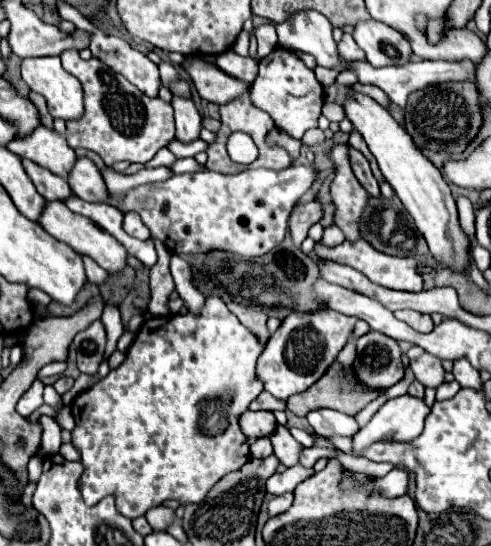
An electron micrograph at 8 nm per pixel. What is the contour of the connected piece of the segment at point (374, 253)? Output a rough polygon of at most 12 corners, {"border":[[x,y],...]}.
{"border":[[364,240],[314,252],[390,290],[420,292],[414,258],[382,254]]}

